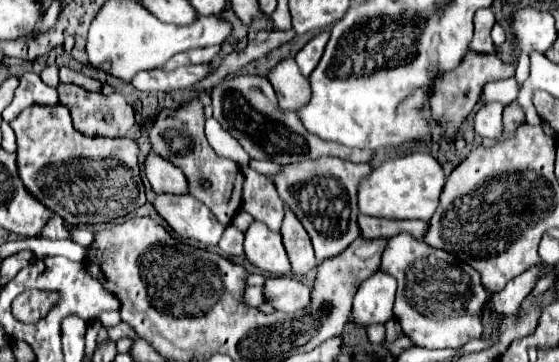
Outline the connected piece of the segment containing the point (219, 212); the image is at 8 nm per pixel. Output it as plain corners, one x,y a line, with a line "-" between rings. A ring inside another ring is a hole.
174,107
174,109
164,109
158,119
154,121
150,129
150,145
152,151
164,159
168,159
172,165
180,167
188,179
188,193
202,201
220,223
228,225
236,211
240,209
240,199
242,199
242,183
244,175
238,163
232,159
218,157
214,149
208,145
206,135
204,135
204,107
-
208,179
212,185
208,191
200,189
198,181

